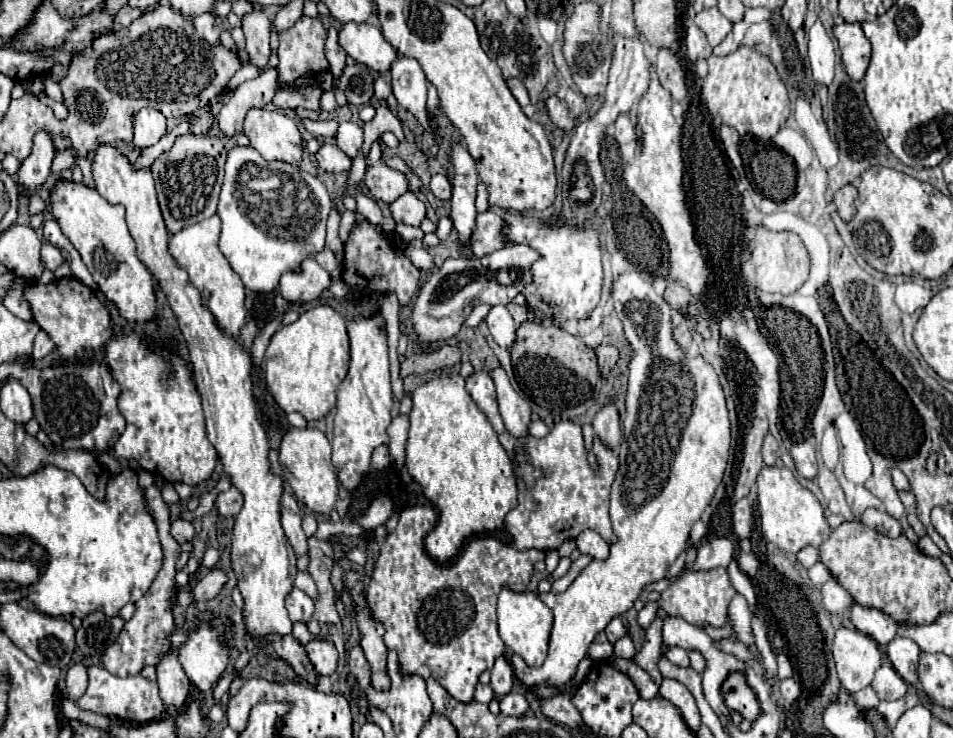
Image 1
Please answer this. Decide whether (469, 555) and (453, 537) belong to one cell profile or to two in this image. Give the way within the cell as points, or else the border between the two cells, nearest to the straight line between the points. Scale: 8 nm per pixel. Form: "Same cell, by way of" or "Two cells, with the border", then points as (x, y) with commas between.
Two cells, with the border (437, 560), (441, 561), (441, 563), (448, 563), (451, 559), (455, 559), (459, 549), (463, 548), (465, 541), (468, 541), (473, 536), (487, 534)

